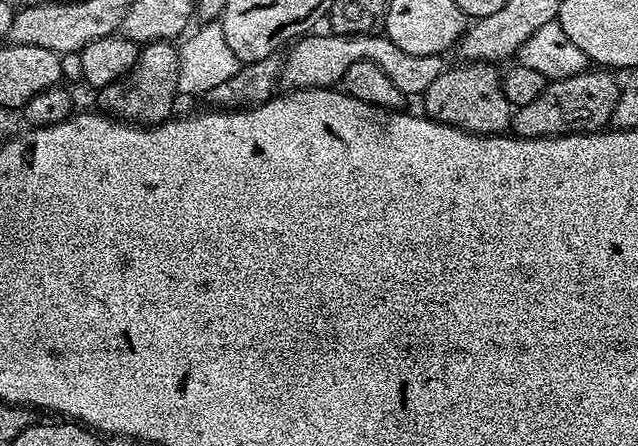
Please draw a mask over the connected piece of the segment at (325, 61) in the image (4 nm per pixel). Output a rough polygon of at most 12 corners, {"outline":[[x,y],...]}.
{"outline":[[310,32],[288,47],[283,82],[336,87],[359,60],[379,64],[407,96],[447,69],[380,33]]}

